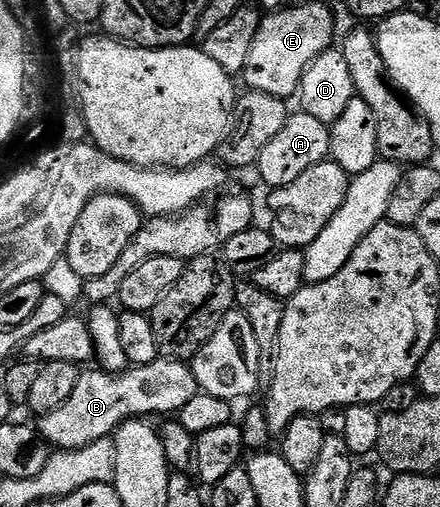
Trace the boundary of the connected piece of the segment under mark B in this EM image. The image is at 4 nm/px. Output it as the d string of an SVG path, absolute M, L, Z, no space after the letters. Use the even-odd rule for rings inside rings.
M158 358L146 366L135 366L120 372L100 368L81 370L75 392L55 412L40 415L39 433L50 447L78 450L95 440L110 437L122 422L141 420L145 414L173 416L199 393L192 365L185 360Z

